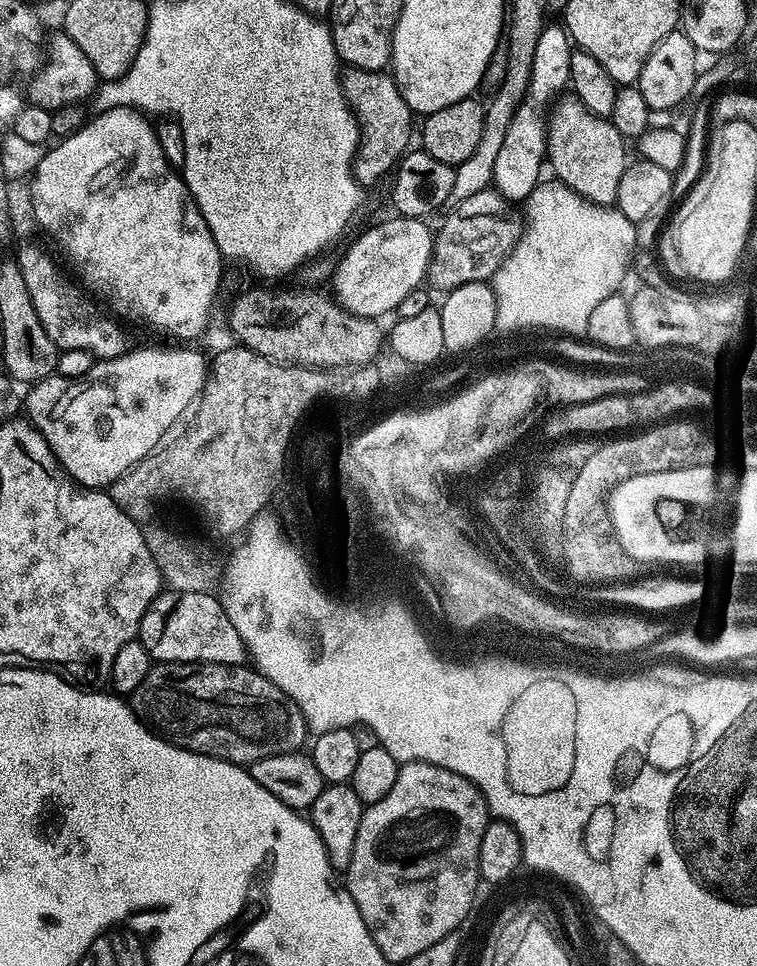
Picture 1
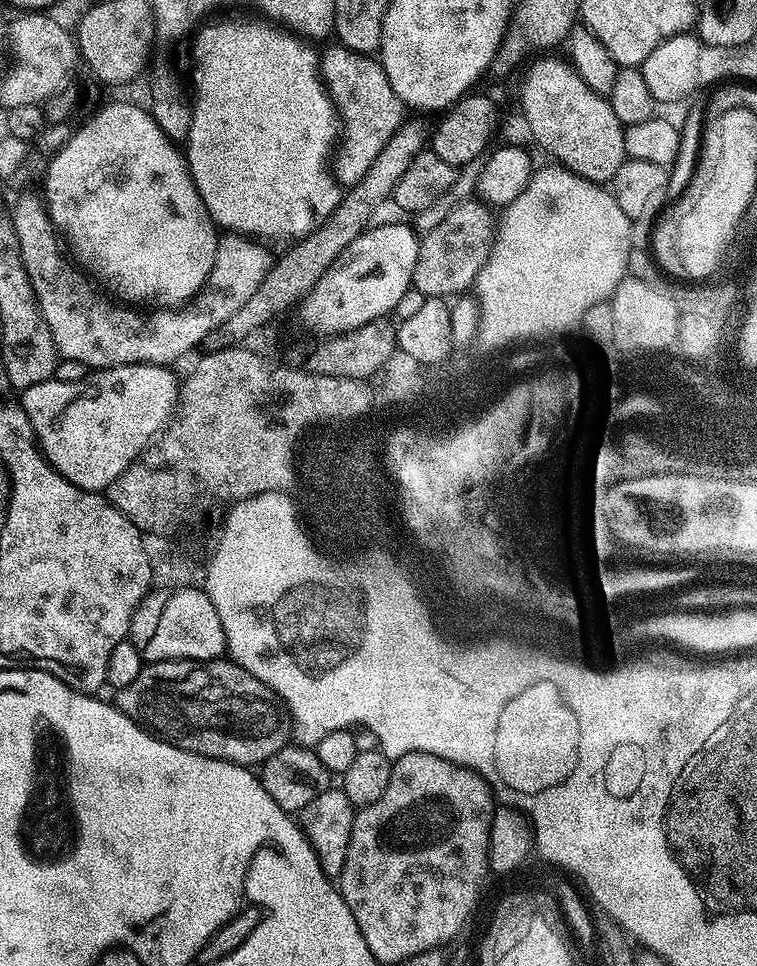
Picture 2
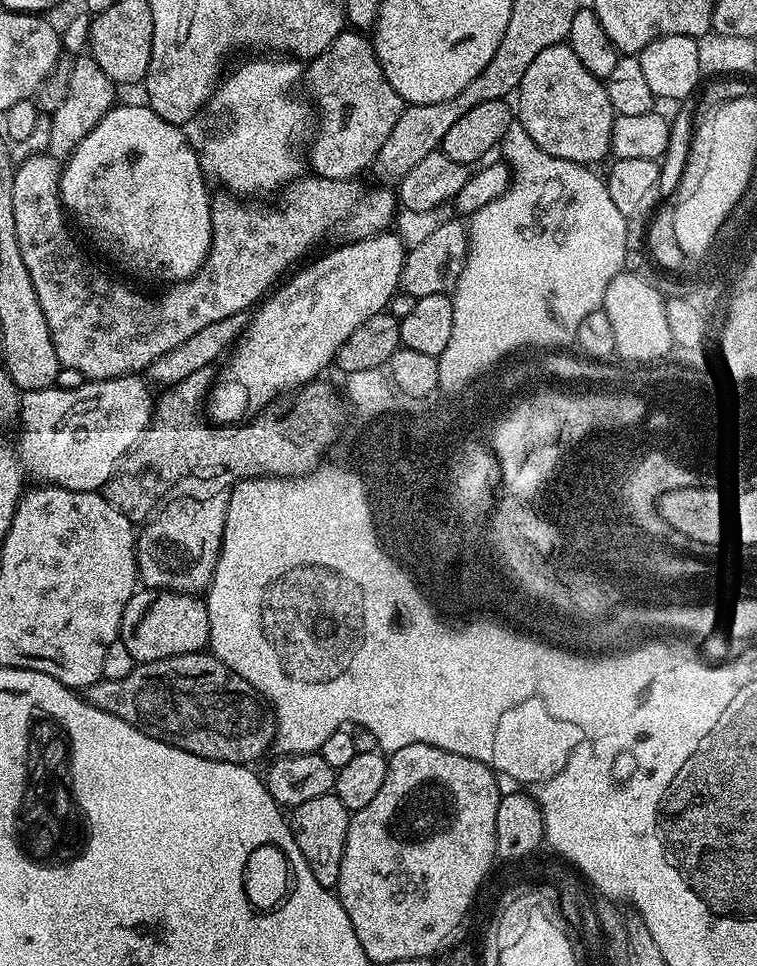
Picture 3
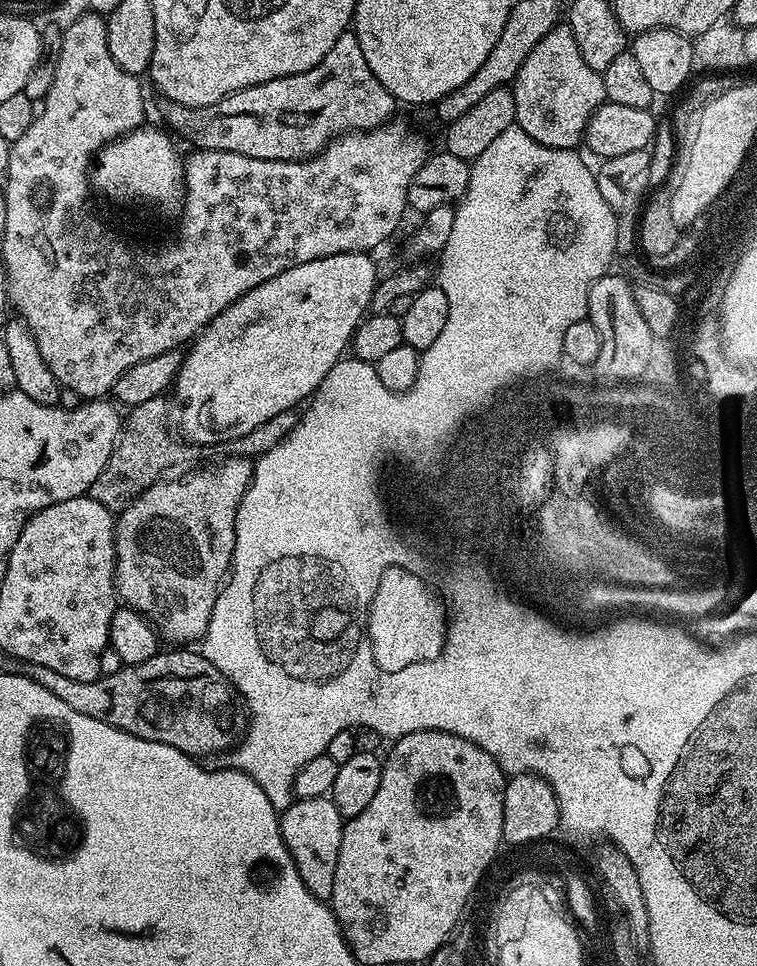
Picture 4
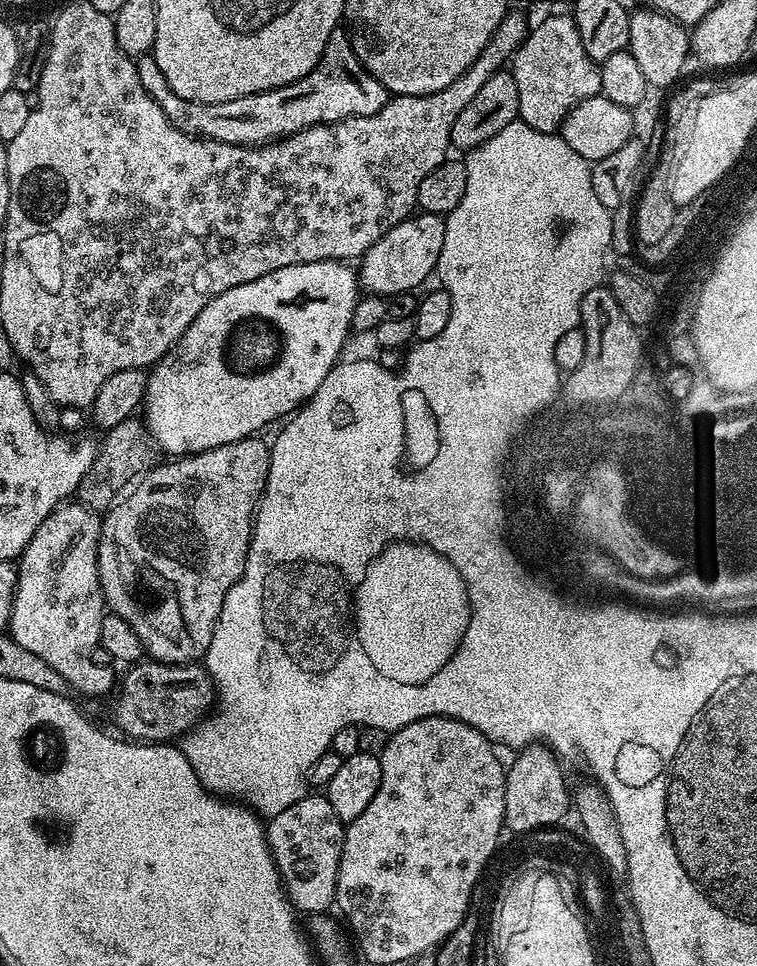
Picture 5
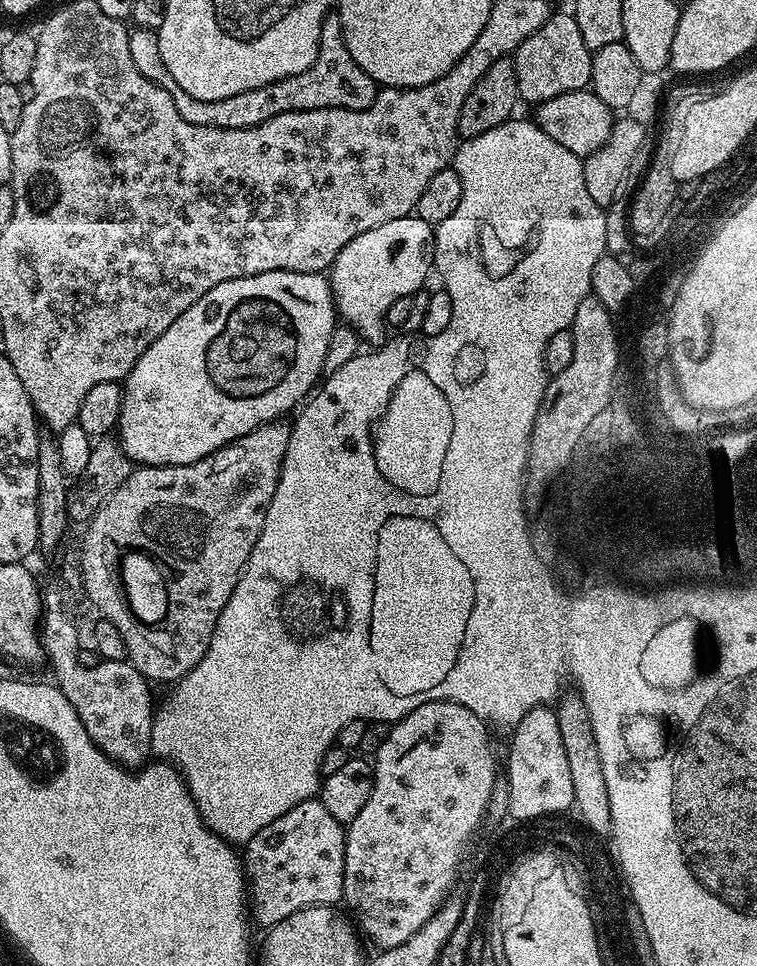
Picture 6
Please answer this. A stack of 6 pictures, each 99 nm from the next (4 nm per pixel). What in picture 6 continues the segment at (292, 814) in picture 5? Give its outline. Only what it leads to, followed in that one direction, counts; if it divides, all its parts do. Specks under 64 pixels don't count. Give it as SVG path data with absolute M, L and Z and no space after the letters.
M319 798L306 802L298 802L294 810L286 810L282 818L274 818L270 826L258 830L254 838L249 840L242 852L242 867L246 877L246 888L250 893L250 916L263 926L271 926L282 922L290 913L299 908L307 908L313 904L336 906L344 898L344 849L345 825L338 823L322 806Z

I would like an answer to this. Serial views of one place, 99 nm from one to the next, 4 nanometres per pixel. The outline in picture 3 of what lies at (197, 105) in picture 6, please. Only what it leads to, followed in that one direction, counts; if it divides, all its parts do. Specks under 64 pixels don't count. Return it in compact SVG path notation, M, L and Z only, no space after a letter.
M345 30L338 34L338 38L334 38L334 42L330 42L330 46L320 56L315 56L306 68L306 80L308 76L308 92L312 95L312 100L316 103L316 108L320 111L320 129L316 132L316 137L312 140L312 149L308 152L308 160L312 163L311 171L322 178L330 178L331 180L350 180L359 177L359 172L370 169L376 163L376 155L378 150L382 150L382 142L386 142L386 138L390 138L390 130L394 130L394 126L398 122L398 118L403 114L406 102L394 90L394 86L390 86L390 82L386 78L386 74L382 70L382 66L376 61L376 51L372 49L372 41L363 31Z

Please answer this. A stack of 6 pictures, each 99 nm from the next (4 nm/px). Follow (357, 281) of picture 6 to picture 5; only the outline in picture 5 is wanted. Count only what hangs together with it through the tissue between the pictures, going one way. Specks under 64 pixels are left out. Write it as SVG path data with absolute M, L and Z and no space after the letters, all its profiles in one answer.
M420 212L394 226L370 250L359 257L358 283L365 293L385 298L399 292L419 289L419 284L435 273L438 254L442 254L445 217L435 212Z

